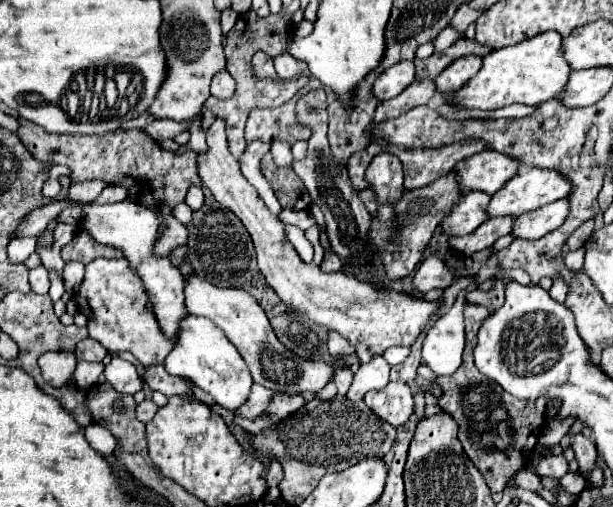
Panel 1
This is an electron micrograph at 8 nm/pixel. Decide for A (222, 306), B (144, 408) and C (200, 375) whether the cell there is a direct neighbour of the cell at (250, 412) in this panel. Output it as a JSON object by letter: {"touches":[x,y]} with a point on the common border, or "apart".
{"A":{"touches":[265,386]},"B":"apart","C":{"touches":[247,398]}}

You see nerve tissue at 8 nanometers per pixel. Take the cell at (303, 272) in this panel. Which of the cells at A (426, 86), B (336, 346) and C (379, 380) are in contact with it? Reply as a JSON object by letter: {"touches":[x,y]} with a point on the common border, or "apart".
{"A":"apart","B":{"touches":[344,337]},"C":{"touches":[371,358]}}

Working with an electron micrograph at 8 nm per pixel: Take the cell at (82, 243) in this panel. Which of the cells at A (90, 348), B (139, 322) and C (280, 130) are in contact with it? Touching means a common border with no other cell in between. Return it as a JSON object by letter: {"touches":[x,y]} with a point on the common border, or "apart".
{"A":"apart","B":{"touches":[103,257]},"C":"apart"}

